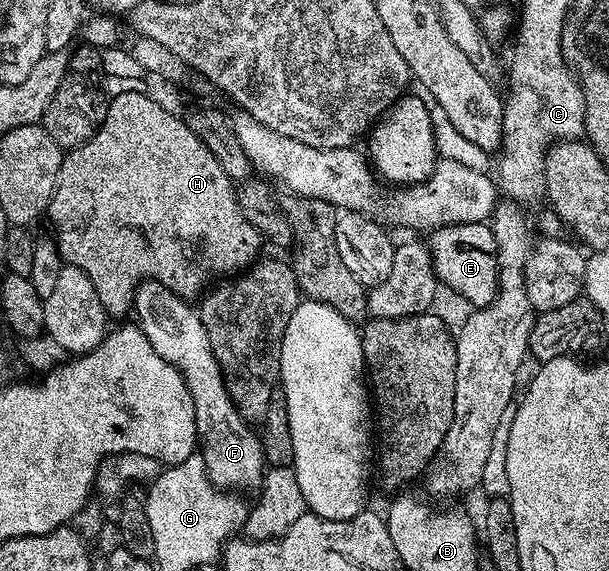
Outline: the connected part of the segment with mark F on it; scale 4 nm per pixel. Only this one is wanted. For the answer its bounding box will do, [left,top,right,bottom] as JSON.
[133,279,267,491]

